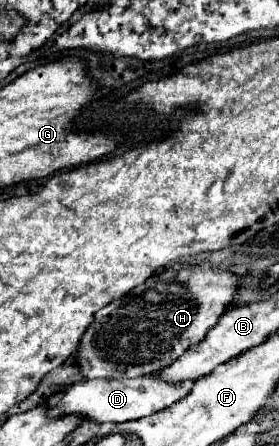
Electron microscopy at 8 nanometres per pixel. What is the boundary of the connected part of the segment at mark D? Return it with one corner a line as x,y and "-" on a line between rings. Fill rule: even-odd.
143,375
137,379
85,379
81,383
71,385
61,393
57,403
49,405
49,417
65,417
65,415
79,415
83,419
91,419
95,423
125,423
143,419
159,409
165,409
185,397
191,389
193,381
183,381
177,385
169,385
157,375

